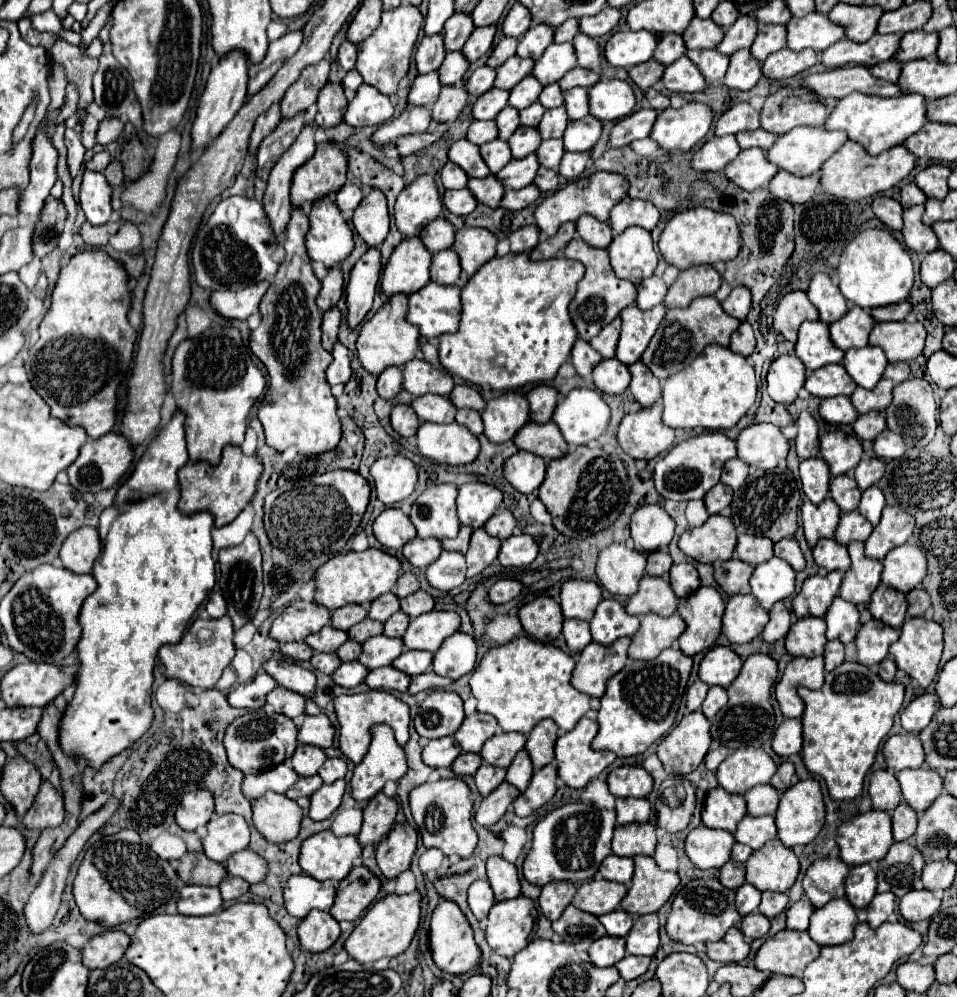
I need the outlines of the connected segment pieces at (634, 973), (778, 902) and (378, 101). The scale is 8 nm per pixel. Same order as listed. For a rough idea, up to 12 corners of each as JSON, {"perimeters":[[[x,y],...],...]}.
{"perimeters":[[[625,956],[615,968],[623,980],[647,972],[649,958]],[[763,892],[759,912],[775,918],[787,908],[789,898],[779,892]],[[363,84],[349,102],[345,122],[381,126],[395,108],[385,94]]]}

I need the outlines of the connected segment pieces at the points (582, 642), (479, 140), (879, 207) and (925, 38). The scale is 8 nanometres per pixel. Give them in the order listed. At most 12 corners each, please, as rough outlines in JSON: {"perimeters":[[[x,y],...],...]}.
{"perimeters":[[[565,620],[563,636],[573,654],[591,642],[585,620]],[[495,120],[473,122],[467,140],[481,146],[499,136]],[[875,196],[875,216],[893,230],[903,228],[903,206],[889,196]],[[923,30],[901,38],[899,62],[935,54],[939,36]]]}

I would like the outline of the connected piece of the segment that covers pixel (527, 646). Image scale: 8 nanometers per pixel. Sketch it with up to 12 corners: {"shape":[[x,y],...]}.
{"shape":[[531,638],[491,648],[471,674],[503,732],[551,718],[571,730],[589,696],[575,662]]}

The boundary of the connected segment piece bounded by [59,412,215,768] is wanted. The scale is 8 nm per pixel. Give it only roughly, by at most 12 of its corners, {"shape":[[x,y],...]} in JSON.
{"shape":[[183,416],[99,524],[63,752],[91,768],[153,724],[157,650],[215,586],[183,516]]}

